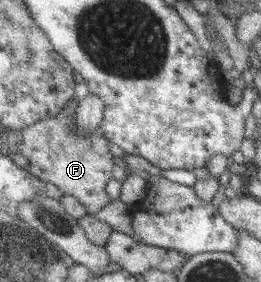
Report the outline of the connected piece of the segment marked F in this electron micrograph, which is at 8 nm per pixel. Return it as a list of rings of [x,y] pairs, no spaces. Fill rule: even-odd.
[[[64,110],[57,117],[51,120],[43,120],[19,133],[23,138],[23,143],[20,147],[21,152],[30,160],[31,167],[28,169],[35,175],[45,181],[56,183],[65,195],[74,196],[85,205],[89,214],[96,214],[103,207],[107,206],[109,195],[105,193],[105,183],[113,177],[113,157],[107,149],[107,136],[104,132],[98,130],[92,135],[78,135],[76,129],[75,113],[71,114]]]

